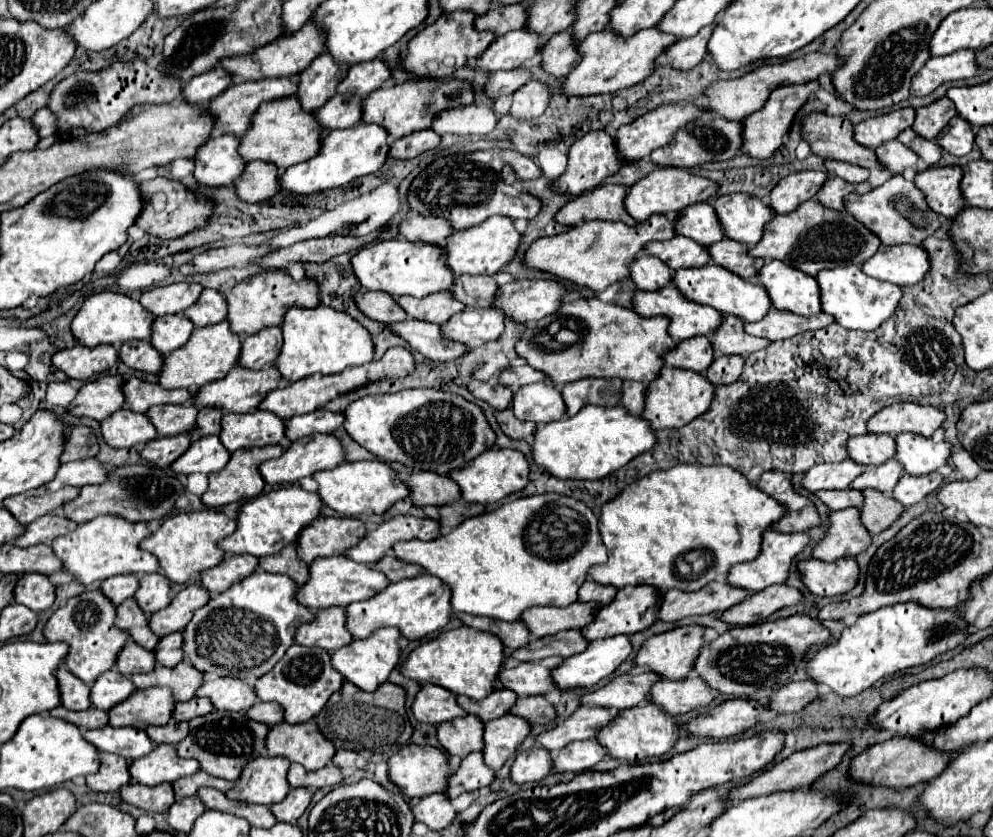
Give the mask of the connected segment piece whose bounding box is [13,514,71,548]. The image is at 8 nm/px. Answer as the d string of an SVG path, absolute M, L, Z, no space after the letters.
M47 514L47 516L37 518L29 526L25 526L25 534L21 534L13 544L21 546L21 548L37 544L35 540L45 540L43 544L47 544L47 542L51 544L51 538L63 536L69 530L71 530L71 520L67 520L67 518L59 516L59 514Z

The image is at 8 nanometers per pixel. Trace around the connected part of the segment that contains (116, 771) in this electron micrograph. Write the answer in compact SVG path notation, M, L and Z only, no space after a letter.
M101 752L101 766L95 774L87 776L87 788L93 792L115 792L129 784L129 780L131 776L127 772L127 760Z

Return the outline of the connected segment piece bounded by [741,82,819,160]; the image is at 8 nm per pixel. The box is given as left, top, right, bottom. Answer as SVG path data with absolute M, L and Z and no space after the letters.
M807 82L807 84L791 84L791 86L781 86L777 90L771 92L771 96L767 98L765 106L753 114L749 114L743 120L743 154L751 156L751 158L769 158L775 150L779 150L779 146L783 144L783 138L797 114L797 110L807 102L807 98L813 96L813 92L817 90L817 82Z

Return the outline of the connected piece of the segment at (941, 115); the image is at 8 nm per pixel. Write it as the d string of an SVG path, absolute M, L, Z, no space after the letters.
M941 98L941 100L935 100L929 106L917 108L915 110L915 122L913 122L911 128L921 138L935 140L937 134L947 126L947 122L953 116L955 116L955 106L949 102L949 98Z

